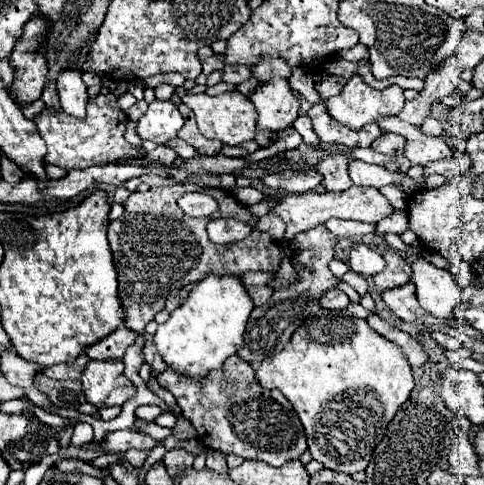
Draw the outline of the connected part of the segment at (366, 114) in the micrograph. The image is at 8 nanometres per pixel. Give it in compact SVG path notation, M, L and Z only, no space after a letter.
M352 74L344 90L338 96L326 100L326 108L340 124L360 130L364 124L376 122L378 116L398 114L404 102L406 98L400 86L392 84L384 90L378 90L366 84L360 74Z

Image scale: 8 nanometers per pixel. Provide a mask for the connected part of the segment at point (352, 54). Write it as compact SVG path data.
M358 42L358 46L352 46L350 50L344 50L340 56L342 56L344 60L358 62L358 58L360 58L360 60L362 60L362 58L368 58L368 50L366 50L366 46L362 46L362 44Z

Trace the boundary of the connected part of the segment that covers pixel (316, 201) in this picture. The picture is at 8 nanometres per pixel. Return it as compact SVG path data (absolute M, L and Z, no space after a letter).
M352 186L342 192L306 192L306 194L278 194L276 204L270 210L272 214L280 216L288 226L288 238L294 238L296 232L308 230L316 224L322 224L330 218L342 218L342 220L360 220L360 222L378 222L384 216L392 214L392 206L388 200L380 194L378 188L368 186Z

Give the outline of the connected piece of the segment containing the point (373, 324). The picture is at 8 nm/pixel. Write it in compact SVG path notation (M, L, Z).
M372 314L366 322L368 322L370 328L376 330L380 336L384 336L386 340L398 344L398 346L402 348L406 360L410 362L410 366L420 366L420 364L424 364L424 362L428 360L428 356L426 356L426 352L422 350L422 346L420 346L414 338L410 338L410 334L406 334L406 332L402 332L402 330L390 326L390 324L386 324L384 320L378 318L378 314Z

